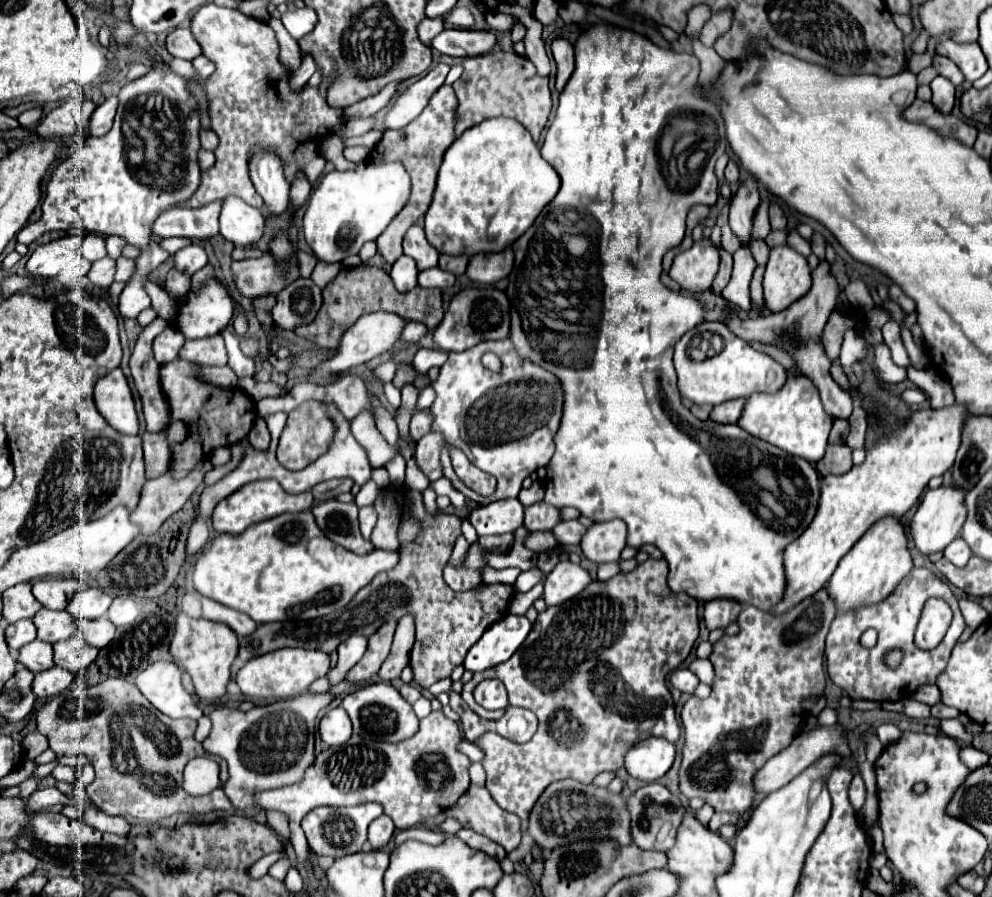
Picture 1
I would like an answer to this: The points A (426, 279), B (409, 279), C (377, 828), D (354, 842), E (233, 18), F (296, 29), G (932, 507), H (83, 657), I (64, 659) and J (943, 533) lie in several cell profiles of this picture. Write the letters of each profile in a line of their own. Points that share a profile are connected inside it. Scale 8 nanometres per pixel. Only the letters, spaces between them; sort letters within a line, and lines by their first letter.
A
B
C
D
E
F
G J
H I

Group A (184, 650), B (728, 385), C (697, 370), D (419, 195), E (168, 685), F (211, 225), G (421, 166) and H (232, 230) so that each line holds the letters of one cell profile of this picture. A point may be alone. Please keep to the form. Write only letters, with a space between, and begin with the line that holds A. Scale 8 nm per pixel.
A
B C
D G
E
F
H

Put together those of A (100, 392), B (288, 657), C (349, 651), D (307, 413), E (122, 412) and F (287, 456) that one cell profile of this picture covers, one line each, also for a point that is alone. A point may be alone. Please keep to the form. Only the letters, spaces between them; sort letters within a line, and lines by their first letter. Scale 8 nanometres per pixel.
A E
B
C
D F

